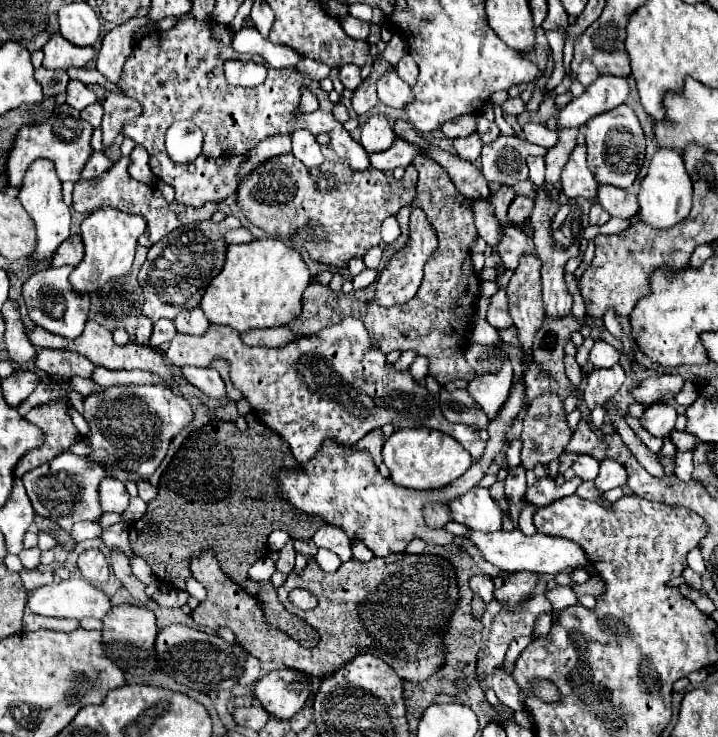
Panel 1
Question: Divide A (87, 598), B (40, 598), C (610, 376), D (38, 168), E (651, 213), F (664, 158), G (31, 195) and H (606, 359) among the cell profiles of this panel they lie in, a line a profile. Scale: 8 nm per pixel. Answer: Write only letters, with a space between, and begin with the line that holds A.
A B
C
D G
E F
H

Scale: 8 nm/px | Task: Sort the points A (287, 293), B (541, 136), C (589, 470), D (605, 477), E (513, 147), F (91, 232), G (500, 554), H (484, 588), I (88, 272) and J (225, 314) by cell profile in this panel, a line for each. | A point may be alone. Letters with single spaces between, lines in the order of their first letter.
A J
B
C
D
E
F I
G
H

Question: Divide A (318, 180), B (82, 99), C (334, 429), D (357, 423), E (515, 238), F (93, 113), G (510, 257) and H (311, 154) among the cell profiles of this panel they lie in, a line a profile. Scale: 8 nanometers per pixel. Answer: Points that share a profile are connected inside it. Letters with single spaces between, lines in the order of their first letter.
A
B
C D
E G
F
H

